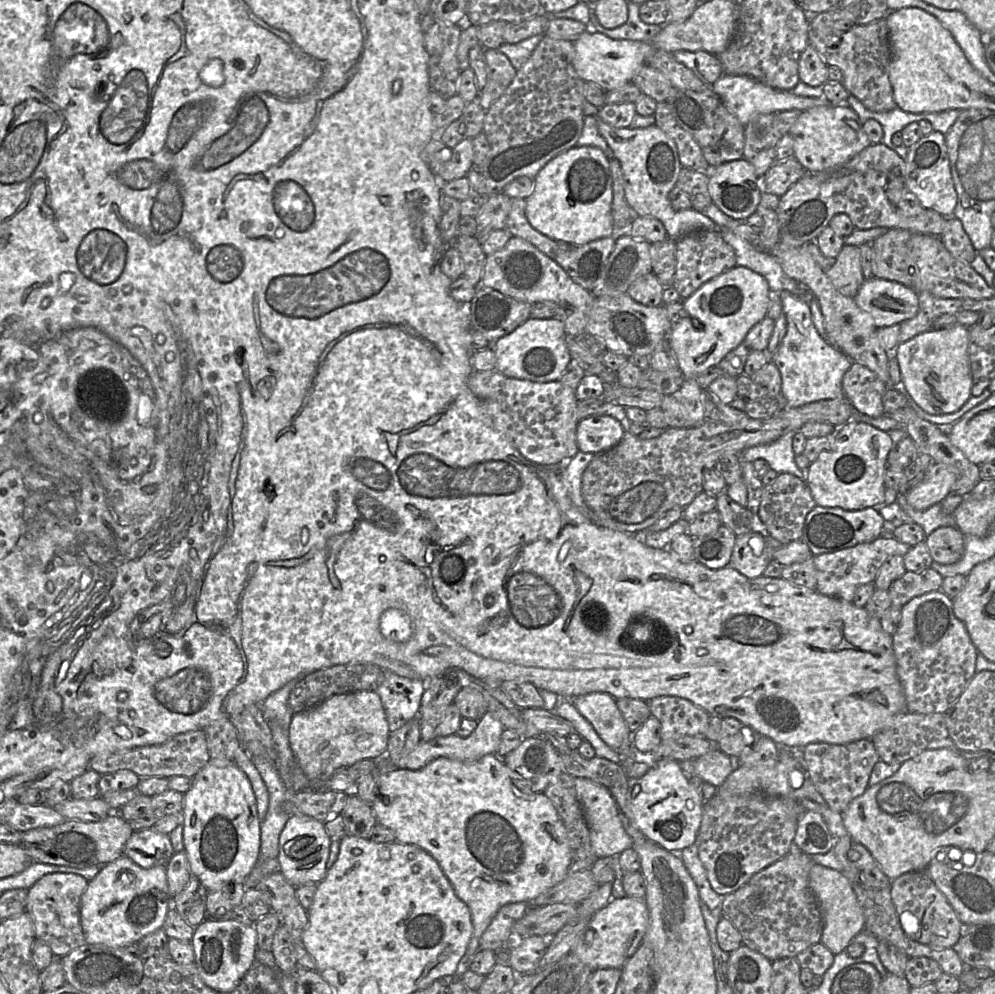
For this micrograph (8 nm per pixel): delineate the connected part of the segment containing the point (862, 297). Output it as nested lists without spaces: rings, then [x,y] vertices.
[[[875,277],[864,281],[854,300],[870,314],[877,328],[901,324],[919,311],[917,292],[898,282]]]

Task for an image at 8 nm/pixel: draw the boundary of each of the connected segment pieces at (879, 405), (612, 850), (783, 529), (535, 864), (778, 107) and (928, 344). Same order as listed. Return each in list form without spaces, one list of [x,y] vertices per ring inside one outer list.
[[[853,362],[842,379],[845,397],[861,414],[872,418],[884,414],[882,398],[887,385],[867,367]]]
[[[575,778],[574,784],[577,799],[581,804],[590,830],[591,848],[596,857],[620,855],[624,850],[632,848],[633,841],[621,823],[616,804],[608,790],[604,786],[585,778]]]
[[[781,473],[771,485],[764,486],[759,516],[769,536],[786,544],[801,539],[806,516],[815,506],[816,503],[805,480],[790,473]]]
[[[489,754],[477,761],[458,761],[447,758],[438,758],[417,771],[407,769],[393,769],[379,778],[379,795],[371,806],[378,824],[390,829],[395,835],[396,842],[416,845],[428,852],[439,864],[444,875],[450,882],[456,896],[463,901],[471,912],[473,935],[464,956],[461,958],[461,967],[468,968],[474,955],[480,949],[480,938],[491,920],[500,908],[509,903],[531,902],[538,895],[553,888],[567,875],[573,863],[573,853],[570,847],[570,838],[566,827],[554,805],[544,793],[526,795],[521,792],[511,780],[511,771],[497,754]]]
[[[723,74],[711,85],[711,88],[727,109],[743,125],[746,125],[758,114],[778,113],[788,110],[805,111],[817,106],[831,105],[825,94],[819,98],[797,96],[791,91],[774,89],[750,76]]]
[[[962,324],[940,330],[931,329],[899,343],[893,355],[900,367],[901,388],[929,414],[956,412],[971,397],[972,377],[968,348],[969,329]]]

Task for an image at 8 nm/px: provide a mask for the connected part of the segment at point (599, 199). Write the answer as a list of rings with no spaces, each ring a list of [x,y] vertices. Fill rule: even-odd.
[[[572,147],[550,160],[534,181],[534,191],[525,202],[526,217],[537,231],[576,245],[612,236],[613,180],[609,158],[600,148]]]

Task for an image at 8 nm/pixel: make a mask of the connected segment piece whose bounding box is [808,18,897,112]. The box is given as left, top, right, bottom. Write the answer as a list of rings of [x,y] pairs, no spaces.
[[[885,18],[865,25],[855,25],[841,34],[819,35],[810,27],[808,41],[828,66],[837,66],[841,70],[843,86],[868,110],[887,112],[897,107],[889,80],[891,49]]]

